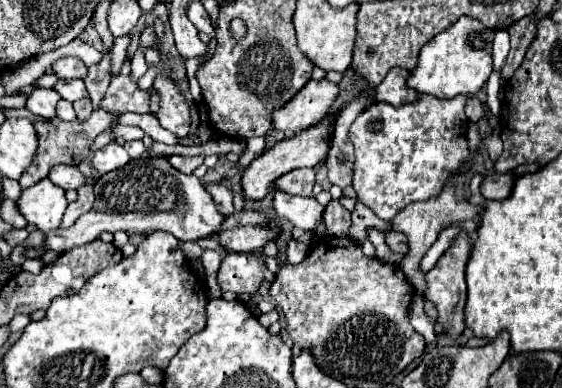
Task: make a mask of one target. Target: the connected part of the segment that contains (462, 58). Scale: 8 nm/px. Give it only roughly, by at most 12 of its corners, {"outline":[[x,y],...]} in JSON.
{"outline":[[460,17],[420,51],[408,87],[476,95],[492,73],[494,29]]}

